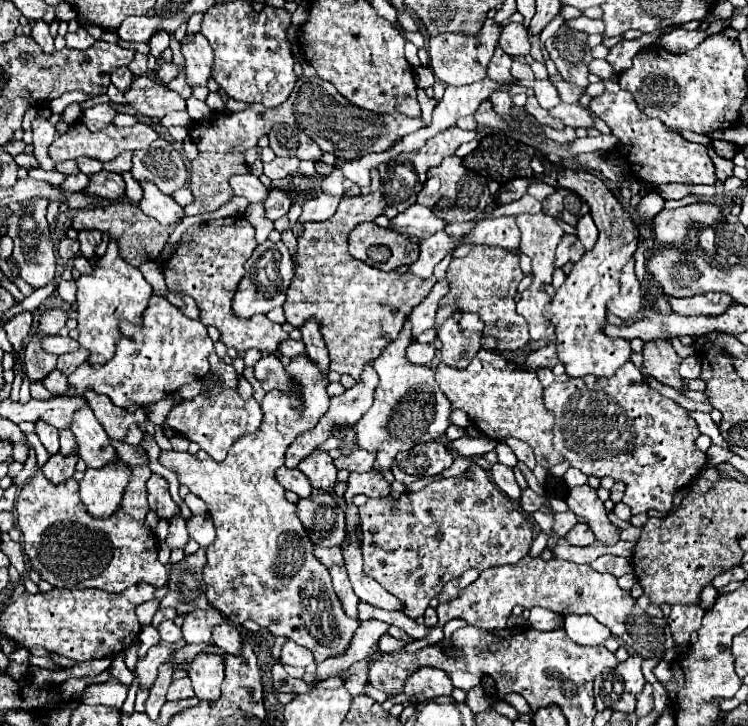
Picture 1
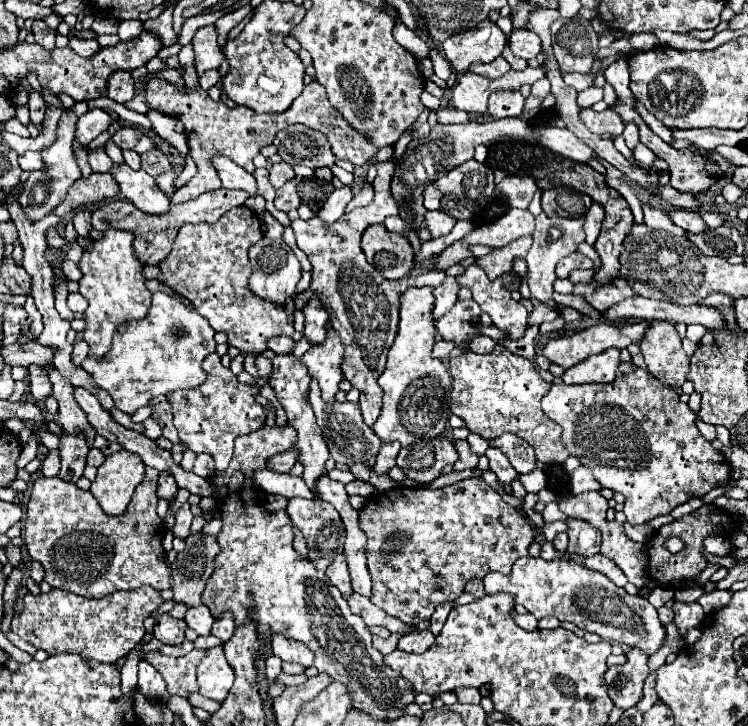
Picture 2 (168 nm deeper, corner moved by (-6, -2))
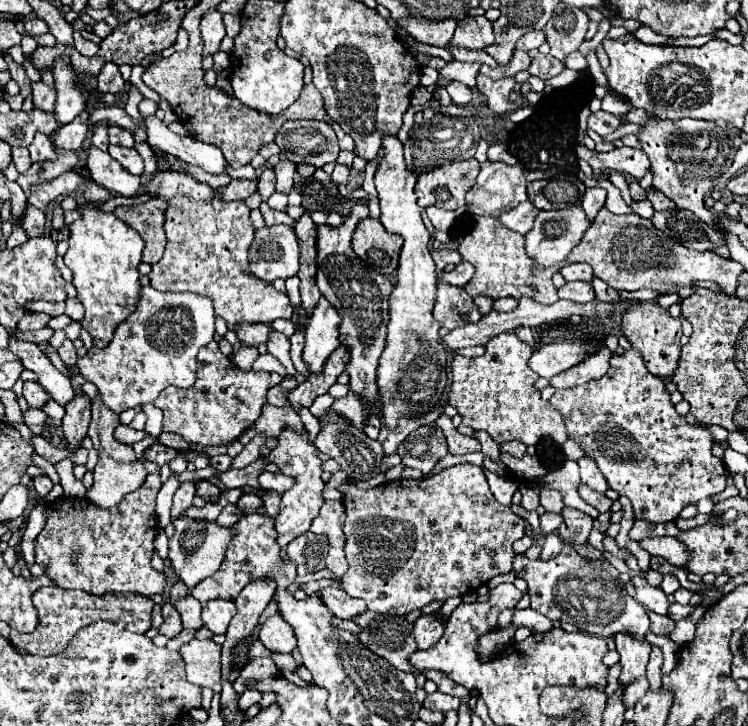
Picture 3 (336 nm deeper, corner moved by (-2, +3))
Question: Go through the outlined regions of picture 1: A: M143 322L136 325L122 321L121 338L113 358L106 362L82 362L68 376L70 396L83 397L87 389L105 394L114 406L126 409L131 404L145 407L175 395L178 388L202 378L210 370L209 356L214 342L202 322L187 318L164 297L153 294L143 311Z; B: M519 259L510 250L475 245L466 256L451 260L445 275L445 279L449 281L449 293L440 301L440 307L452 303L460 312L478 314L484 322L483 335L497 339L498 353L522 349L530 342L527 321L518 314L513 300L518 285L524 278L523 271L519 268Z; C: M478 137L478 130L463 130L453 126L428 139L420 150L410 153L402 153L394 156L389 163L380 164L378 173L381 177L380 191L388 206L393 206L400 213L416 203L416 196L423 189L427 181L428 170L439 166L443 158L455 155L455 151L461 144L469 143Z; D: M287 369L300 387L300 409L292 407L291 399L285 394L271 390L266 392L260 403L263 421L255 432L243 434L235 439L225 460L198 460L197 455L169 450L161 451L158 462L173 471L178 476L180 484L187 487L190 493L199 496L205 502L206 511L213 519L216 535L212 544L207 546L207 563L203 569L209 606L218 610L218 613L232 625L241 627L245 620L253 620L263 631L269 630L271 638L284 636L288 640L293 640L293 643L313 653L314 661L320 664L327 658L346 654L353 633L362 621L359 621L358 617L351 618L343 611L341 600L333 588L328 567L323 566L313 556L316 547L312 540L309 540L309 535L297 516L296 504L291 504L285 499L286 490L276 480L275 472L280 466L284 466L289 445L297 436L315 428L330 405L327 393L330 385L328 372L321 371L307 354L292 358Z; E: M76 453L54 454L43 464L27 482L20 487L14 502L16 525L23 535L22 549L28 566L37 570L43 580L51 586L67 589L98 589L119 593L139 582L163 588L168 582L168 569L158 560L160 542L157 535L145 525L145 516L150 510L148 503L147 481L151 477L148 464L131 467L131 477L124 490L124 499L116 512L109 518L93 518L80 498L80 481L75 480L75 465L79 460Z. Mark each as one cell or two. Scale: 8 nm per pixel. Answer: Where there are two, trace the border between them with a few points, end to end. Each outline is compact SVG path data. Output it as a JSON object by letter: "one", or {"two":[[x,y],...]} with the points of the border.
{"A":"one","B":"one","C":"one","D":"one","E":{"two":[[40,469],[54,483],[59,483],[69,477],[73,477]]}}

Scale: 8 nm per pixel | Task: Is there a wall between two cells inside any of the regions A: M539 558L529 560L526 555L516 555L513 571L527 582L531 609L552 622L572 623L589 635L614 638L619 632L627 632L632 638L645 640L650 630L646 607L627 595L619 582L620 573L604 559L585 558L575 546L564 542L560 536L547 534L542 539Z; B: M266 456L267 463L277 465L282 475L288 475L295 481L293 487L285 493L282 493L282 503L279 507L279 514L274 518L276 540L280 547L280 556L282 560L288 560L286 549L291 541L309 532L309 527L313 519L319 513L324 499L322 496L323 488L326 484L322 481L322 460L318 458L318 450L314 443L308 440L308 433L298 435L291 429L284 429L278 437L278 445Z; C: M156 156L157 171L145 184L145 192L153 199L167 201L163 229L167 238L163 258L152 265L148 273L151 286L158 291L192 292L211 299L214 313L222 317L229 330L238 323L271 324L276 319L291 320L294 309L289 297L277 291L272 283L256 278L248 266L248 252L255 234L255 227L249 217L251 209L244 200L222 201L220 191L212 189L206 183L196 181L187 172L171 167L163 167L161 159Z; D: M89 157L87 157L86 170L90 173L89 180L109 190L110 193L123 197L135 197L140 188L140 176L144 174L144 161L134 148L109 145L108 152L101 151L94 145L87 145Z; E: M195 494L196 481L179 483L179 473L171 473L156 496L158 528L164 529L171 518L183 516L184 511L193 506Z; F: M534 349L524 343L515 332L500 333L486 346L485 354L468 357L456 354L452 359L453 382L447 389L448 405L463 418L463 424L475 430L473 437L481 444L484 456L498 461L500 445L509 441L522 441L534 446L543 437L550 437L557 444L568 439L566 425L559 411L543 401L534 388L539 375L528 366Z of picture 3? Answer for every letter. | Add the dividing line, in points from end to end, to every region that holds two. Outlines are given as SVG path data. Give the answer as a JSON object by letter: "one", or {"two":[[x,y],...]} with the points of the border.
{"A":{"two":[[564,542],[561,550],[554,557],[548,560],[538,560]]},"B":"one","C":"one","D":{"two":[[108,152],[121,166],[132,174],[139,176]]},"E":{"two":[[180,483],[171,499],[170,514],[172,517]]},"F":{"two":[[475,431],[485,431],[499,446]]}}

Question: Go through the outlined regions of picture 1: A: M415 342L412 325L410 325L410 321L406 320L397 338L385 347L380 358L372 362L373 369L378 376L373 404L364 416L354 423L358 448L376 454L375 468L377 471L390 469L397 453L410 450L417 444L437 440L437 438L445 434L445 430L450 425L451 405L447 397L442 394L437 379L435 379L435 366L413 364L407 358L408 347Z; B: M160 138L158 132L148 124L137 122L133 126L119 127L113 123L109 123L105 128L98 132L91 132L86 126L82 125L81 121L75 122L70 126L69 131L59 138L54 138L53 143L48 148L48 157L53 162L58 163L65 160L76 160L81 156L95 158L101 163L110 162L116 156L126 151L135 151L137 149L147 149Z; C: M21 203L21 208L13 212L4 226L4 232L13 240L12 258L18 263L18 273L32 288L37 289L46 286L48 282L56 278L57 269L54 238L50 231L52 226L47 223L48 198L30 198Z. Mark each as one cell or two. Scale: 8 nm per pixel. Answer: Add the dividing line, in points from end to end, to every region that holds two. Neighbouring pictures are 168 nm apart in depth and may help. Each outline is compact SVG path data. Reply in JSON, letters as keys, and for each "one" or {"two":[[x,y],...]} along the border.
{"A":"one","B":"one","C":"one"}

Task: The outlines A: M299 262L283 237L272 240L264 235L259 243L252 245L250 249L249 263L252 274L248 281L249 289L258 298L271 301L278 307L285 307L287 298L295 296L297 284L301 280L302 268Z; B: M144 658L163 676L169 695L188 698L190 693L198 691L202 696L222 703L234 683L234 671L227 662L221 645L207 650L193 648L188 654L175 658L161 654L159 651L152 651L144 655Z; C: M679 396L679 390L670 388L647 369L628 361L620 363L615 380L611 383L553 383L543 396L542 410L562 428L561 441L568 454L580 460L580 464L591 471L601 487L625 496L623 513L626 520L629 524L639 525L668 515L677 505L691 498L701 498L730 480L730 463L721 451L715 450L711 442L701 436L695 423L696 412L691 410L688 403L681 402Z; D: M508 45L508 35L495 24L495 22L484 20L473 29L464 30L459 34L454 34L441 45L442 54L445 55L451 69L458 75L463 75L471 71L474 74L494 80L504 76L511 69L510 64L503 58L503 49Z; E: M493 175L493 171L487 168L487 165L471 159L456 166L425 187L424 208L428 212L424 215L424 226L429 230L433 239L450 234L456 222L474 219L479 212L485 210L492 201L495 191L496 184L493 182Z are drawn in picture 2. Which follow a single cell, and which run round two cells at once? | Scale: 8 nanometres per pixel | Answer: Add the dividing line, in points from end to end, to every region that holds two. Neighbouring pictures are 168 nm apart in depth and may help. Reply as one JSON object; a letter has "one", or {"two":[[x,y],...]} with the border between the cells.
{"A":"one","B":{"two":[[207,650],[196,666],[195,680],[198,690]]},"C":"one","D":{"two":[[502,55],[488,62],[475,63],[470,67],[470,70]]},"E":{"two":[[428,211],[434,209],[444,211],[457,221]]}}

